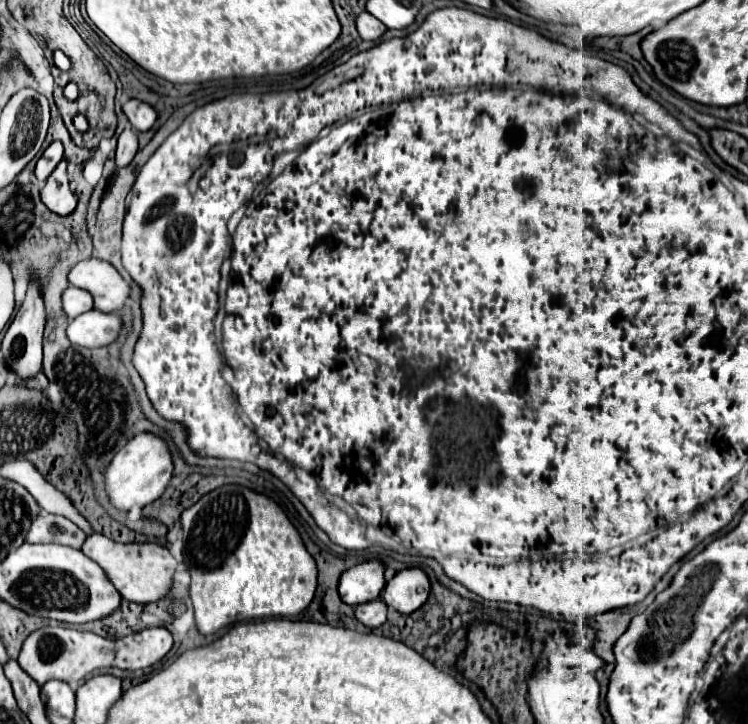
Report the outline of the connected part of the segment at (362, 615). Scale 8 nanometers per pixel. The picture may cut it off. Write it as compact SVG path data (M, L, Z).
M374 599L374 601L368 601L368 603L362 603L362 605L354 607L356 619L364 627L370 627L370 629L376 629L386 621L386 611L388 609L386 609L384 601L380 601L380 599Z

